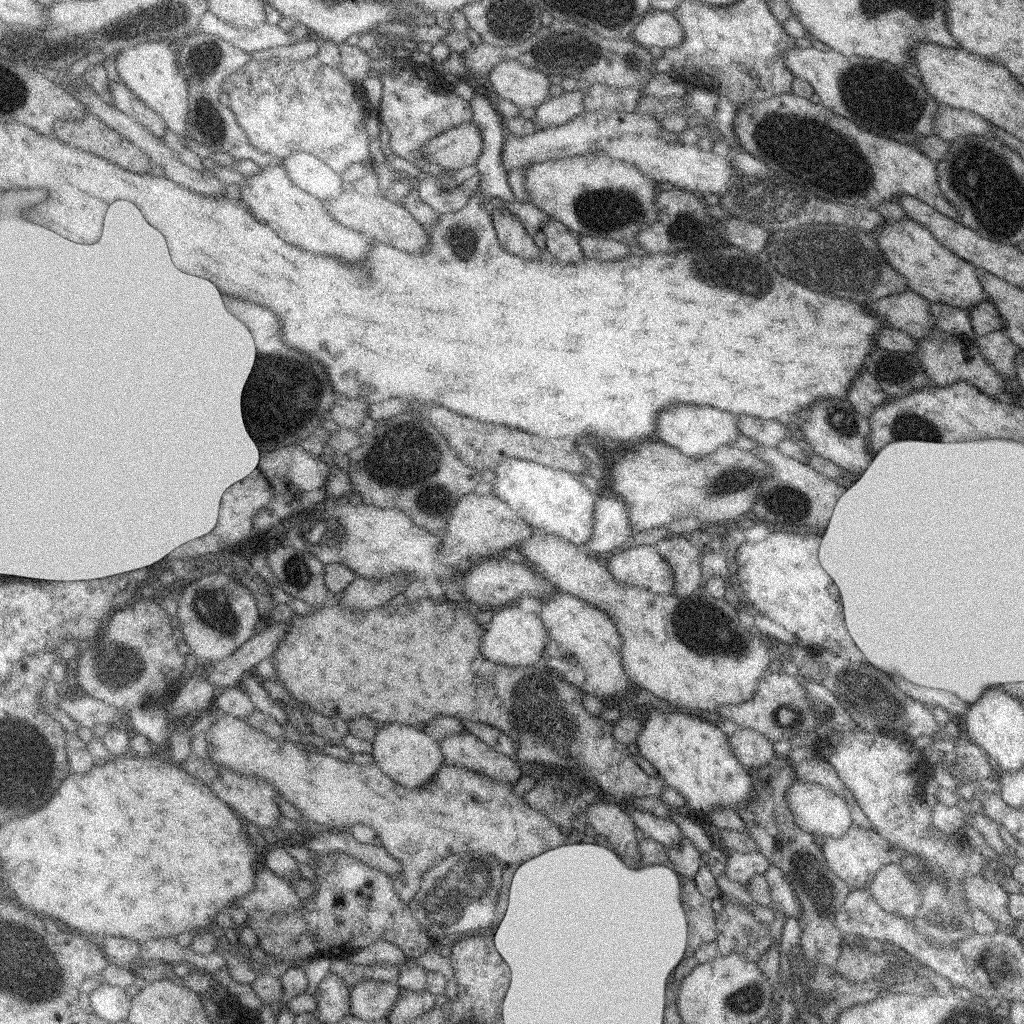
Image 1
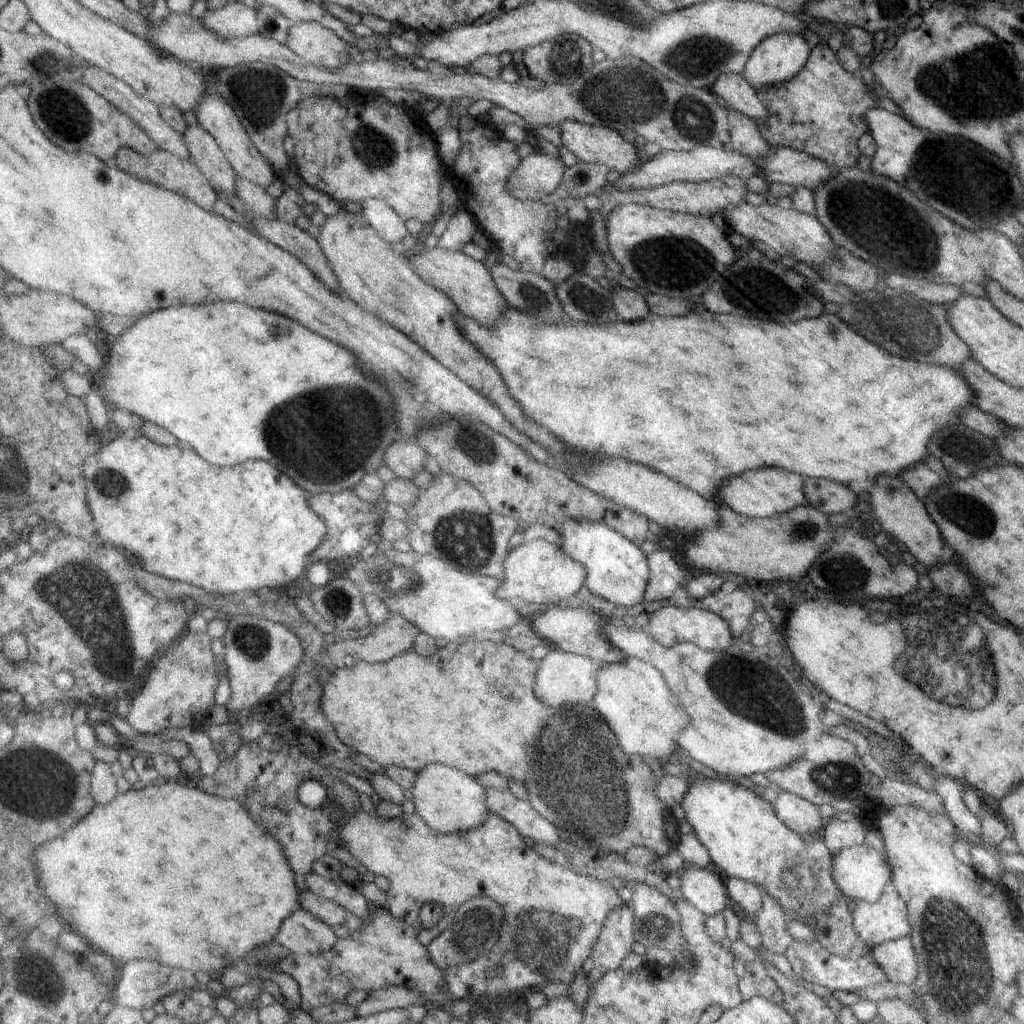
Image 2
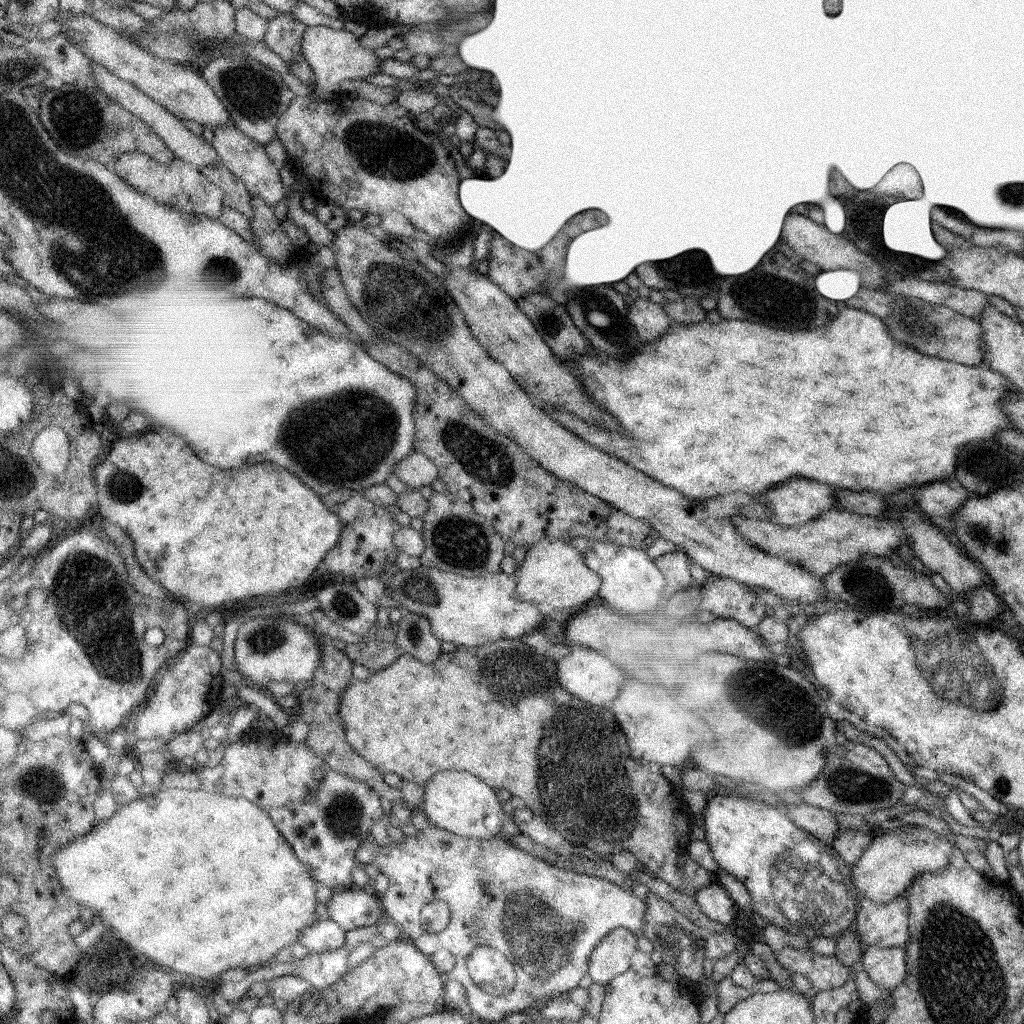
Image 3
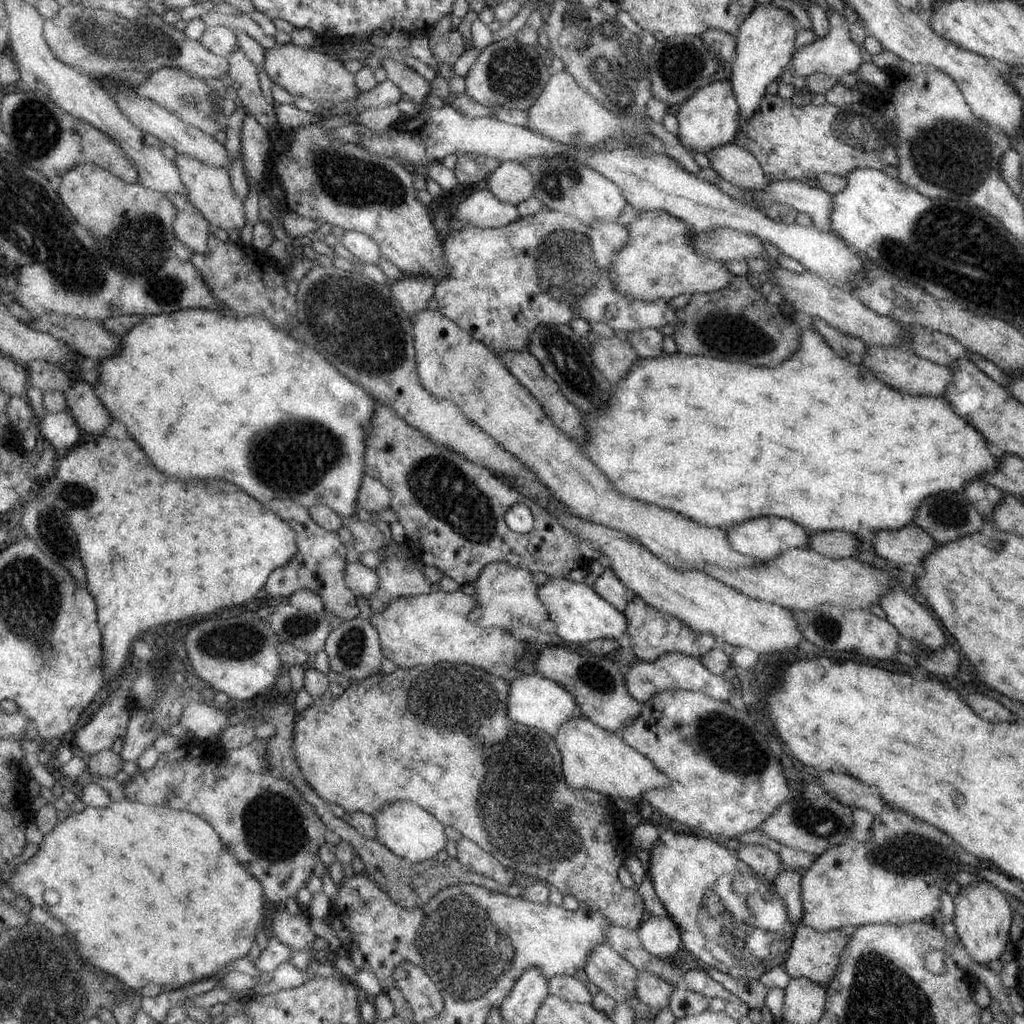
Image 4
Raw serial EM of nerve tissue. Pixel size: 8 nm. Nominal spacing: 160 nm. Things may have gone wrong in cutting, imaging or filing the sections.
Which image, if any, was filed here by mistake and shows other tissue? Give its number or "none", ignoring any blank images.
none

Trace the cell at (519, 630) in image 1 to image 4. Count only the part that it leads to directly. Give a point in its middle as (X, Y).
(536, 702)

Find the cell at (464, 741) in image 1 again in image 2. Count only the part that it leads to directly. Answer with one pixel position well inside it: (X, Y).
(530, 824)

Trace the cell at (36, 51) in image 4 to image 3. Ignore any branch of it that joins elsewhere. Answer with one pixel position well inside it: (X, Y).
(192, 149)

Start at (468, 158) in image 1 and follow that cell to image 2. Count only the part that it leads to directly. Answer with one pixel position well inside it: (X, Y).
(540, 177)

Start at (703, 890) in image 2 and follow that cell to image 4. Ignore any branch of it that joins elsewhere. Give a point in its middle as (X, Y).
(659, 937)

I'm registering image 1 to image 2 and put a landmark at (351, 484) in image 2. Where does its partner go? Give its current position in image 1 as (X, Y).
(310, 449)

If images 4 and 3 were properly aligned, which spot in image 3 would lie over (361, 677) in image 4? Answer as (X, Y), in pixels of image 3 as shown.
(427, 661)

